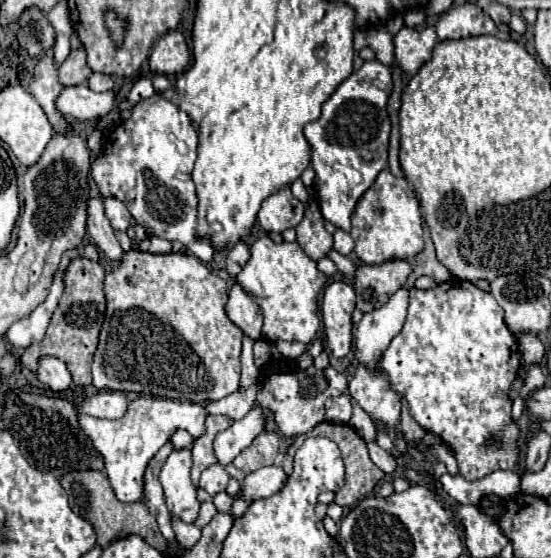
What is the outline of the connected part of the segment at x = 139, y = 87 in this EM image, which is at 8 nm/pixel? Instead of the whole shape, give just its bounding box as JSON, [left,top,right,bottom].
[129,77,155,103]

